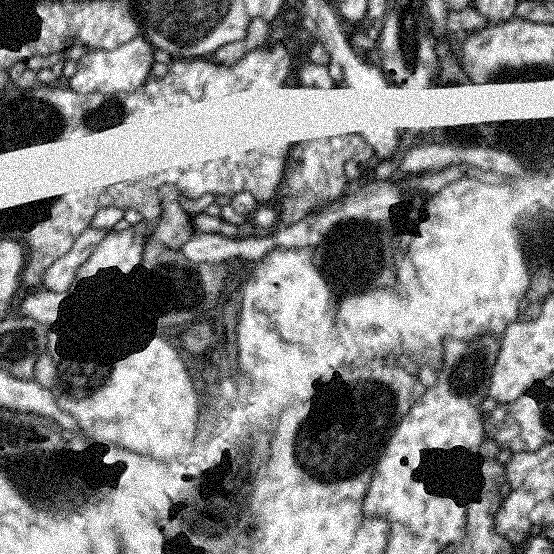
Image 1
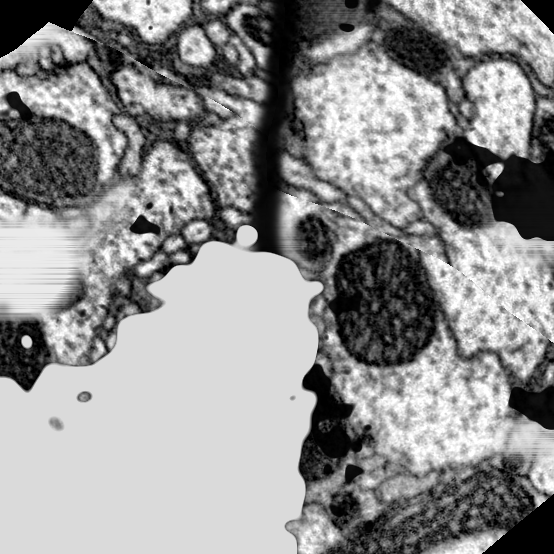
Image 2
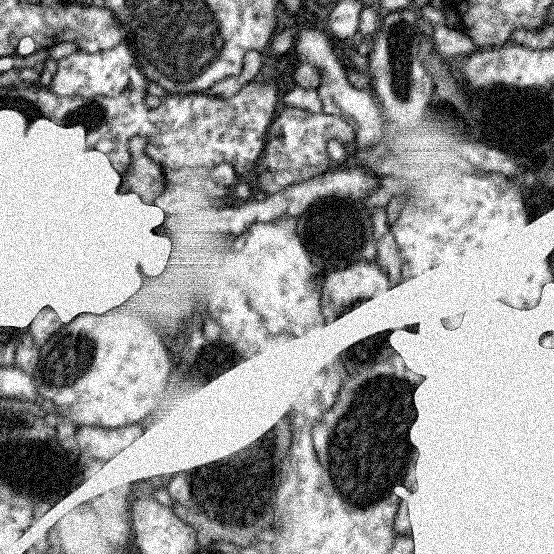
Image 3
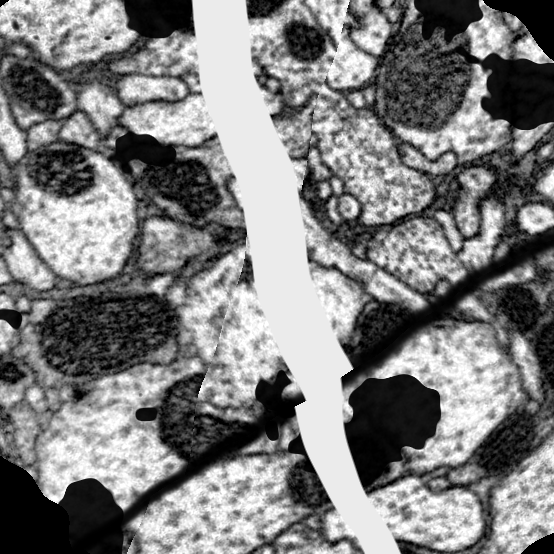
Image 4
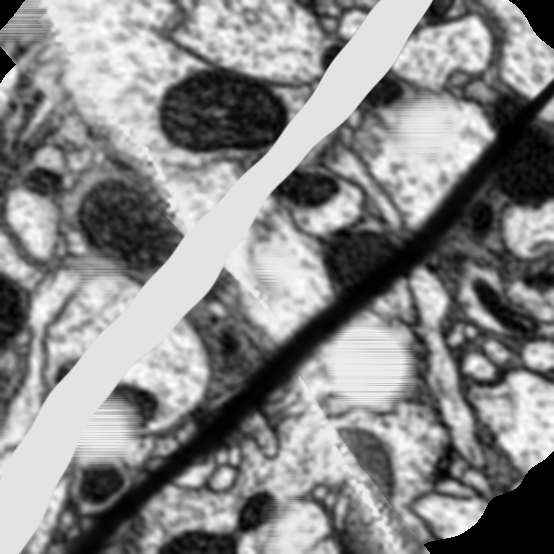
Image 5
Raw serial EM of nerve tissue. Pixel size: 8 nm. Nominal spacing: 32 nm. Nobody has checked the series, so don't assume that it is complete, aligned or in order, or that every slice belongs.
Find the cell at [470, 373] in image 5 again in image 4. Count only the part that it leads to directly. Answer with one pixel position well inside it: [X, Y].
[533, 218]

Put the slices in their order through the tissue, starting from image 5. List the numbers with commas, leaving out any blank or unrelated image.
5, 1, 3, 4, 2

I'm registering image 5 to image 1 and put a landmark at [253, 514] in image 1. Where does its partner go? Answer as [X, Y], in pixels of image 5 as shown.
[112, 141]

